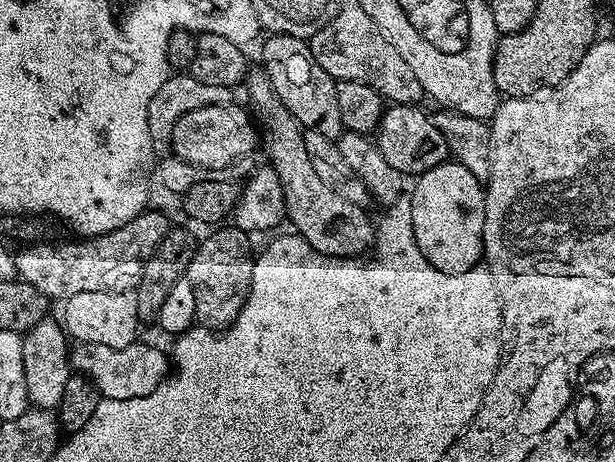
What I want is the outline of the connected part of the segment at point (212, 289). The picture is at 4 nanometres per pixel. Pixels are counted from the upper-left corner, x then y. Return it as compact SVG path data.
M217 227L206 241L197 246L189 264L188 278L195 287L196 324L202 329L220 331L229 328L245 306L249 288L253 282L255 249L249 246L250 234L246 230Z

